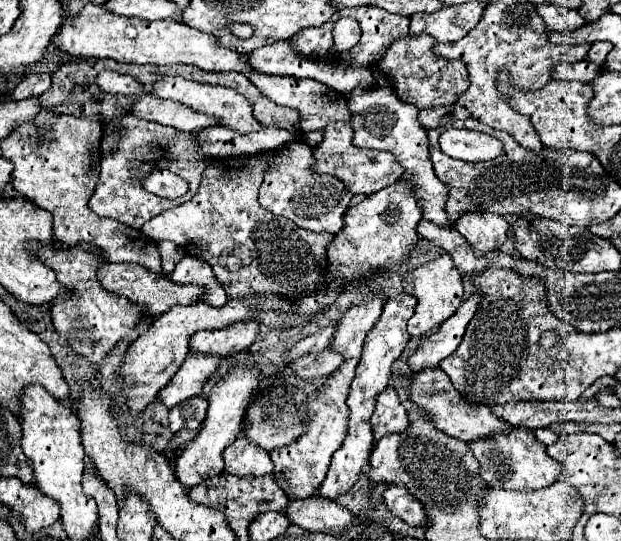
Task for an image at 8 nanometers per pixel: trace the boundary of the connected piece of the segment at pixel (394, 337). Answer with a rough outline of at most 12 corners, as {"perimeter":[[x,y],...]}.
{"perimeter":[[417,299],[387,301],[351,383],[349,431],[319,497],[335,499],[369,467],[369,419],[409,341]]}

